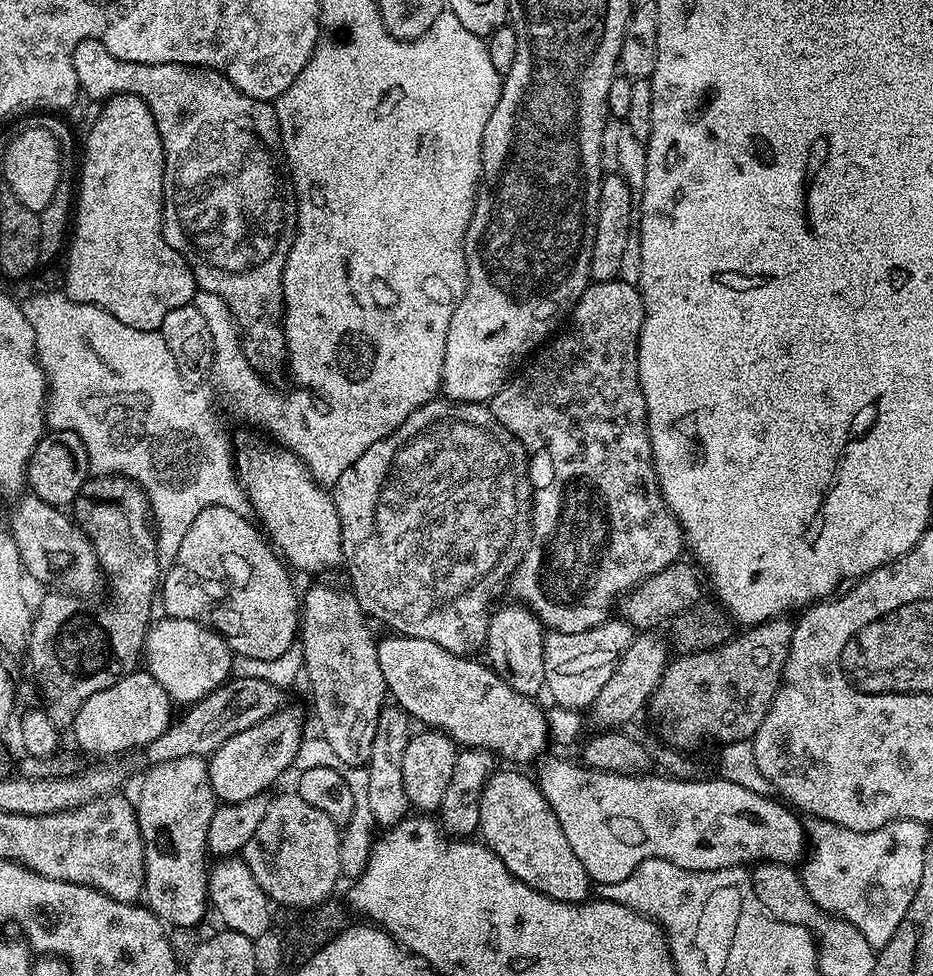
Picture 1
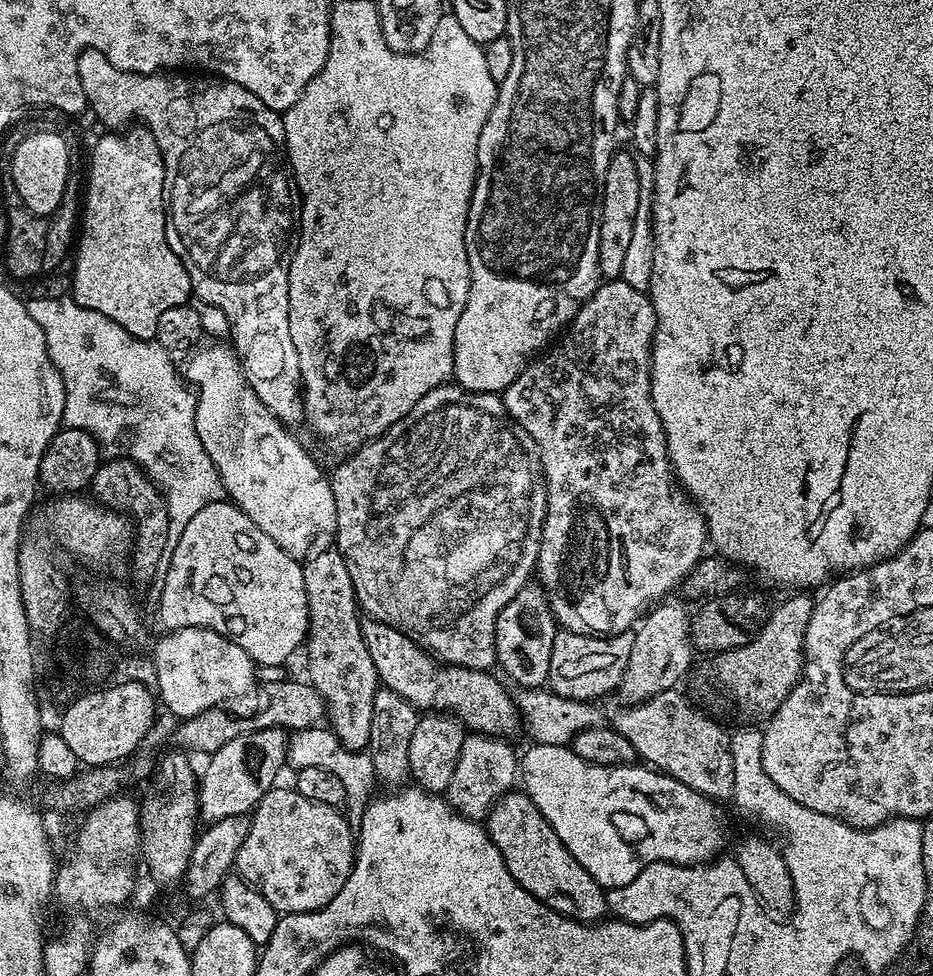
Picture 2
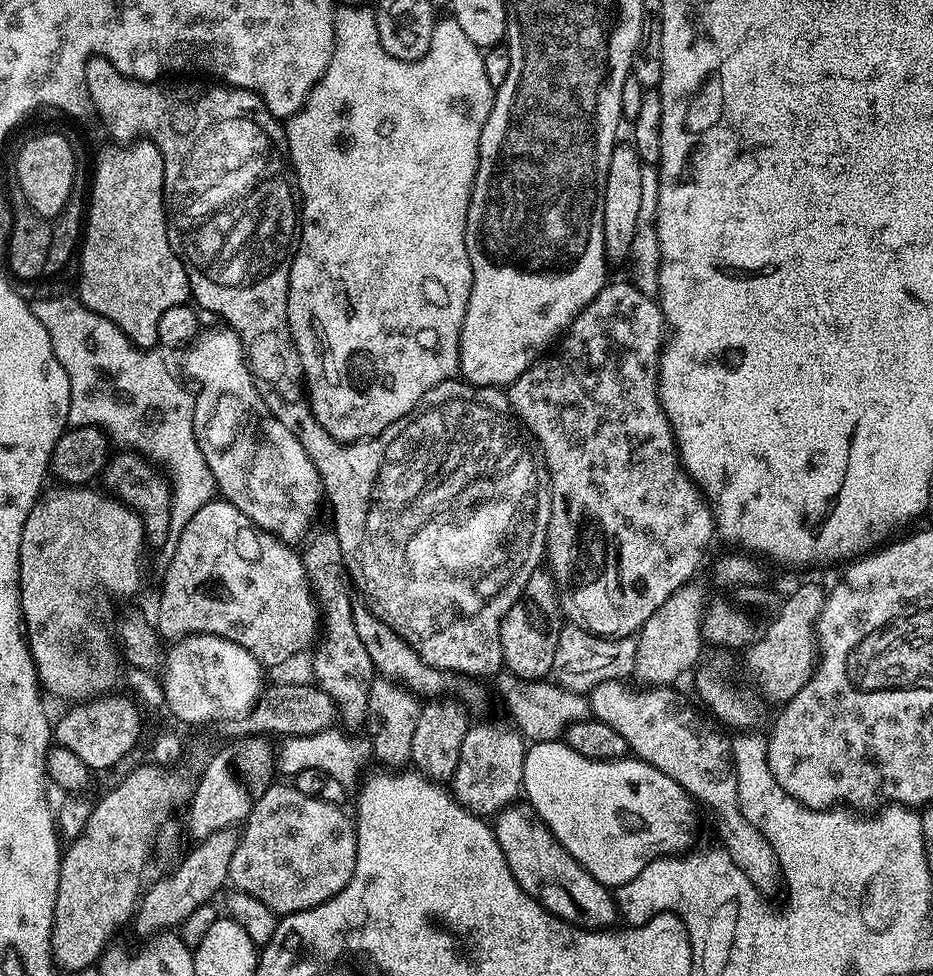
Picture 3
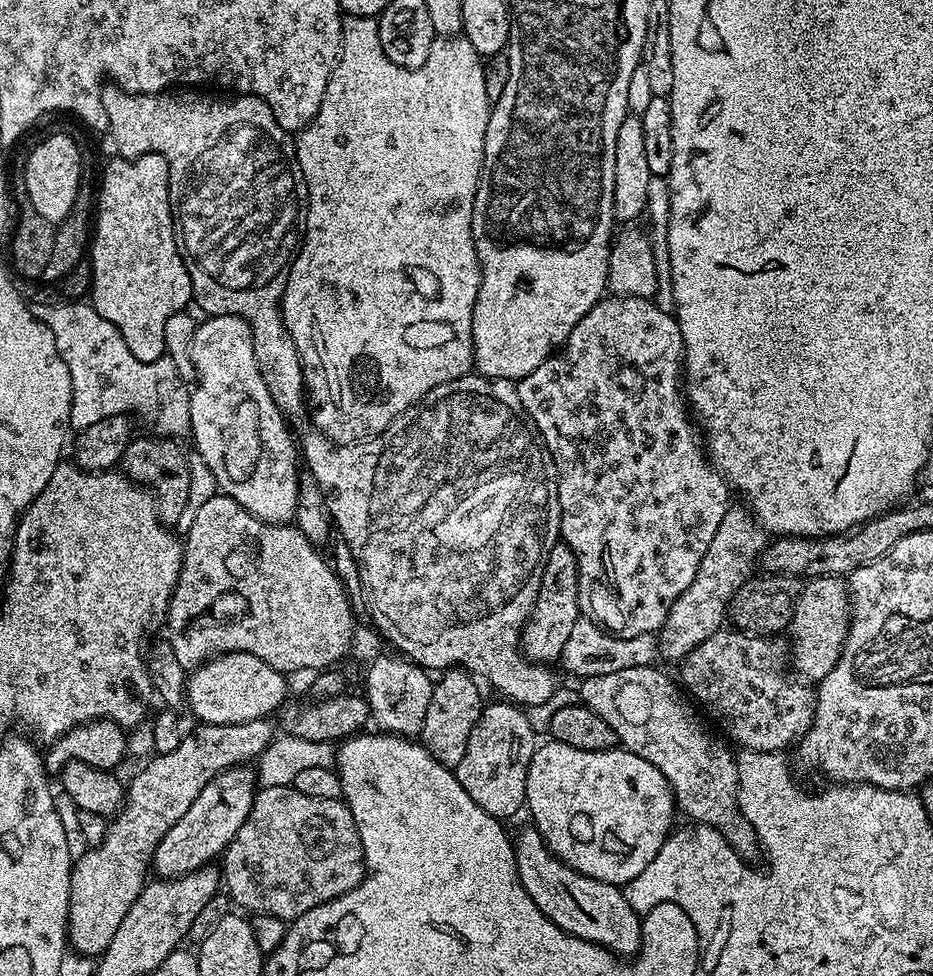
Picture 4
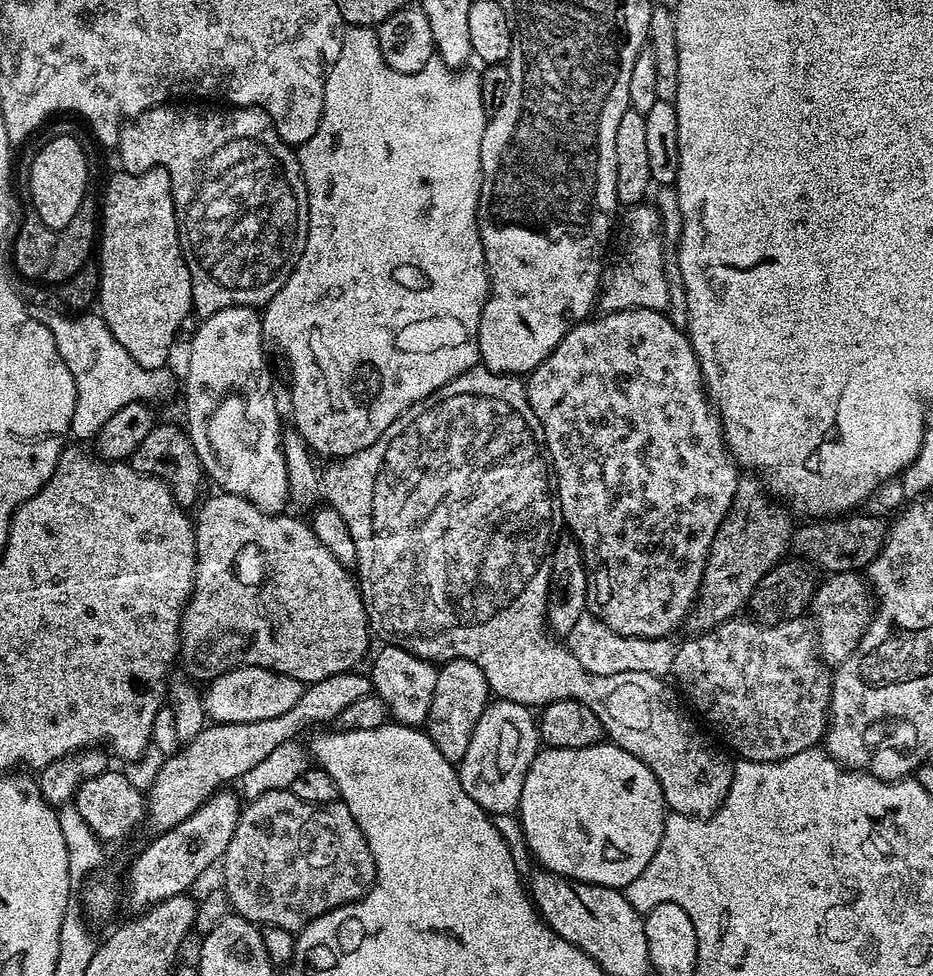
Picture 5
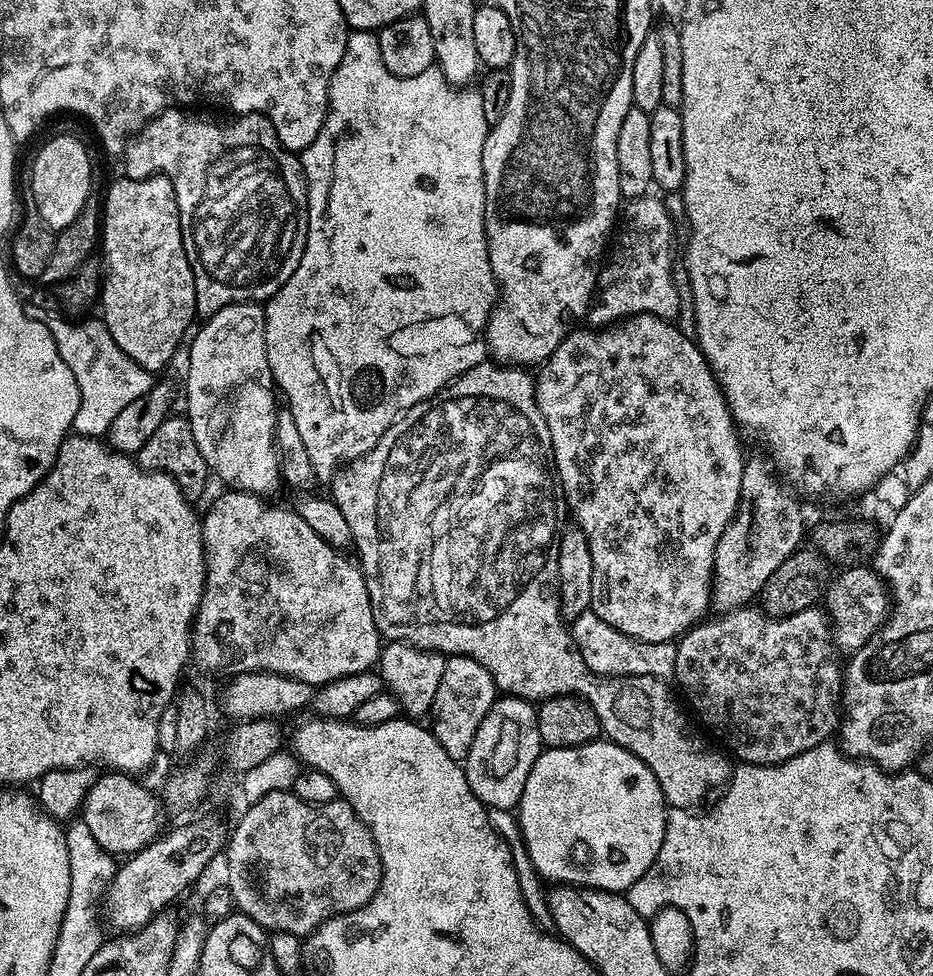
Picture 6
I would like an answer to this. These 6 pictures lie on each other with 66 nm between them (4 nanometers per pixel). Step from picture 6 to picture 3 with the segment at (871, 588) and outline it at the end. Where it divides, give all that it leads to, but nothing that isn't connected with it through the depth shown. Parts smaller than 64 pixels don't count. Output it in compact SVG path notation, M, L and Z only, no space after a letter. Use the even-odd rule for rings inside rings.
M816 584L798 585L789 594L788 600L786 596L781 603L763 638L747 649L746 656L756 675L755 683L769 701L790 701L798 690L802 690L802 686L806 686L806 682L810 682L818 663L816 623L822 614L825 597L825 589L820 589Z

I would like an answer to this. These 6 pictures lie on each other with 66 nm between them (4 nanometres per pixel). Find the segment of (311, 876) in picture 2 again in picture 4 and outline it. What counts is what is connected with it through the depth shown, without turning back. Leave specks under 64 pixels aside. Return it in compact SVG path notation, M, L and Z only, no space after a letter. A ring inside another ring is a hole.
M270 786L257 791L246 822L242 822L222 853L223 860L222 884L231 903L241 904L245 913L273 916L285 922L297 920L306 910L314 910L314 906L354 890L364 877L362 838L343 799L306 798L306 794L298 794L291 786Z

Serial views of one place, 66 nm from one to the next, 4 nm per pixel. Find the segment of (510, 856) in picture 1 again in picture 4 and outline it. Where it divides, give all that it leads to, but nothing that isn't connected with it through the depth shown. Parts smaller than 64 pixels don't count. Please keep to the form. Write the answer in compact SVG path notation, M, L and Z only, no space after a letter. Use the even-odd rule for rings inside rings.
M527 827L514 836L512 850L518 878L534 906L538 906L538 910L566 934L601 944L621 958L635 956L640 951L642 916L632 909L630 902L626 902L623 891L615 884L598 882L574 870L548 849L548 843L536 827Z

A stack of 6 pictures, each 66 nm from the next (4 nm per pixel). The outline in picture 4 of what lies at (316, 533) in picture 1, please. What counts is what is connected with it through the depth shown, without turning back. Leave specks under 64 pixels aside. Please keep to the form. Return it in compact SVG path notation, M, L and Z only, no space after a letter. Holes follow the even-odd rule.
M210 316L197 327L190 339L192 364L200 381L191 389L190 416L192 424L190 440L196 443L195 455L201 456L212 471L215 487L223 495L234 498L254 518L267 524L291 525L296 519L298 486L301 469L298 464L298 444L288 431L290 425L274 406L266 382L262 382L262 370L258 370L258 358L254 358L254 342L248 323L241 316Z

